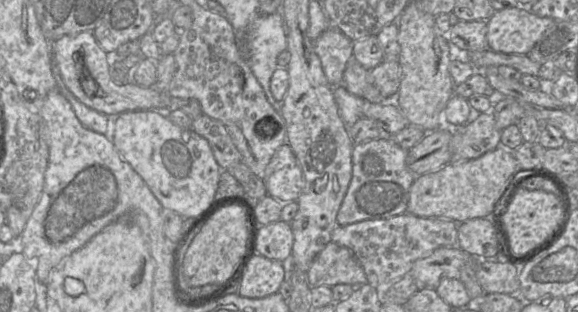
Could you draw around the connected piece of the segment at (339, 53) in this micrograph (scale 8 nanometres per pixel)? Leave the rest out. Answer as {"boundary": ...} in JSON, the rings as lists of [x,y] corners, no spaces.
{"boundary":[[[330,27],[313,41],[313,47],[330,85],[341,85],[346,65],[353,58],[353,41]]]}

